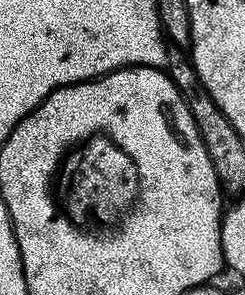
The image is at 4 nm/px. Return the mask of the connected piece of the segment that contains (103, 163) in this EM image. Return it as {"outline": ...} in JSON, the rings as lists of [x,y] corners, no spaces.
{"outline":[[[92,128],[92,132],[68,140],[56,152],[56,164],[48,172],[48,200],[52,200],[52,212],[68,228],[76,228],[80,236],[88,236],[88,240],[120,240],[128,232],[128,220],[136,220],[136,212],[144,204],[144,176],[140,176],[136,156],[108,128]]]}

